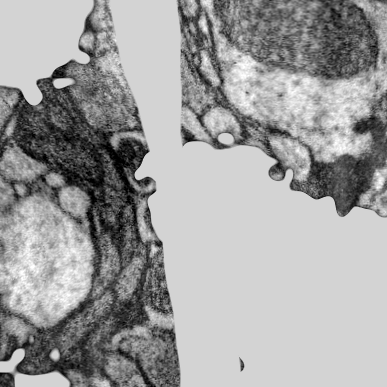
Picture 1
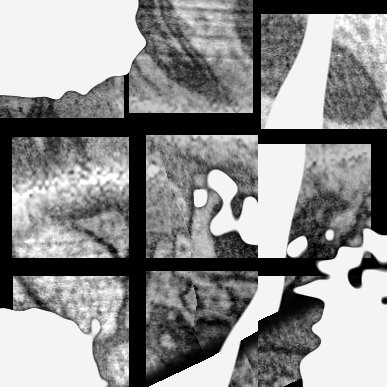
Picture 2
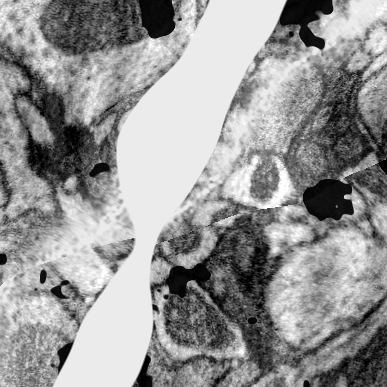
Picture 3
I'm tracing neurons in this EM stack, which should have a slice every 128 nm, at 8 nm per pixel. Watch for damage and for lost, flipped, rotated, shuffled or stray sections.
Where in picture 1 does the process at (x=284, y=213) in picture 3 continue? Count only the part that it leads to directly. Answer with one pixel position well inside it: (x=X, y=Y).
(x=56, y=179)

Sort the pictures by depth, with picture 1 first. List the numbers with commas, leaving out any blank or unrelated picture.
1, 3, 2

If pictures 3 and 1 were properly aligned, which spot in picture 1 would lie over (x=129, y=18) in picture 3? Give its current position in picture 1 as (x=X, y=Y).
(x=295, y=46)

